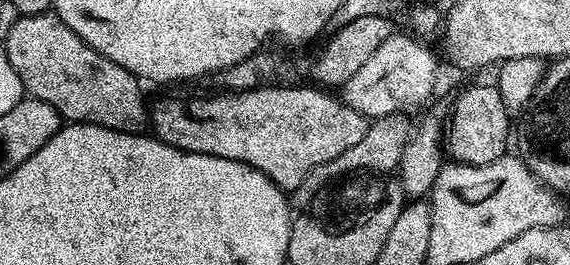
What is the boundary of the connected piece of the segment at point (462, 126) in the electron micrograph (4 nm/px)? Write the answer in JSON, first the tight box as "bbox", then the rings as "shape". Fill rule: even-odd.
{"bbox":[445,85,511,166],"shape":[[[498,85],[471,86],[459,94],[451,110],[451,131],[445,134],[446,153],[452,154],[456,163],[480,166],[504,157],[507,150],[507,133],[511,130],[509,112],[499,95]]]}

